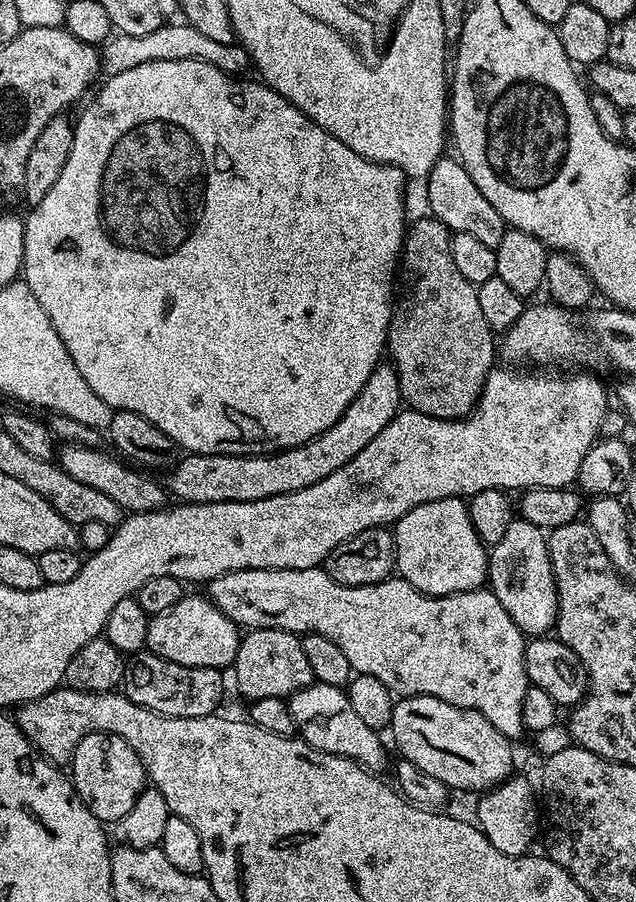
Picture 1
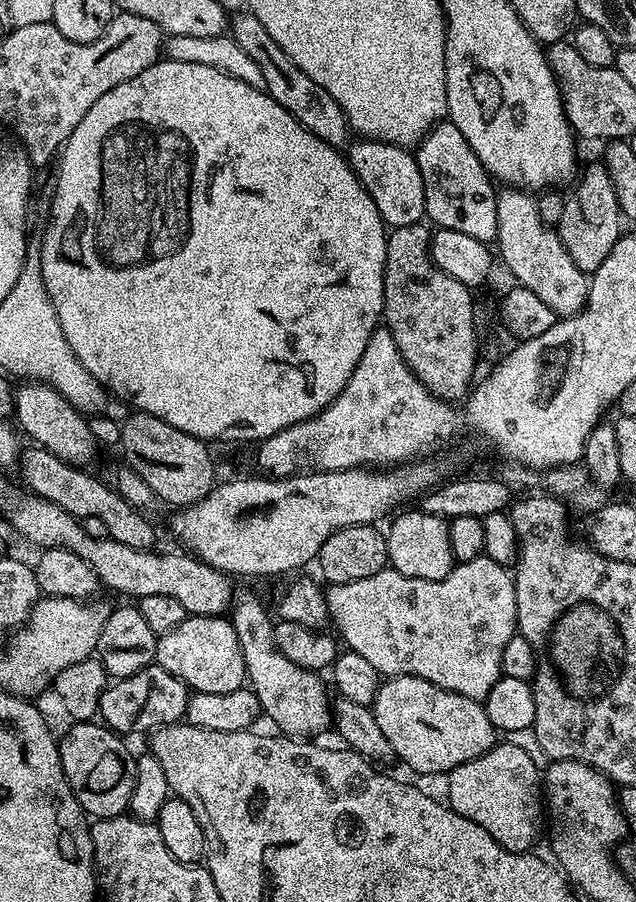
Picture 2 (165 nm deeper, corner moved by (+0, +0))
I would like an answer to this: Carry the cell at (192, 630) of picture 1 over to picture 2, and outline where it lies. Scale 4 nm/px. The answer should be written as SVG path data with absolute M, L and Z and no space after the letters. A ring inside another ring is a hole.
M187 616L174 630L157 639L154 660L192 692L230 694L230 690L245 687L248 679L238 634L234 634L231 619L224 616Z

